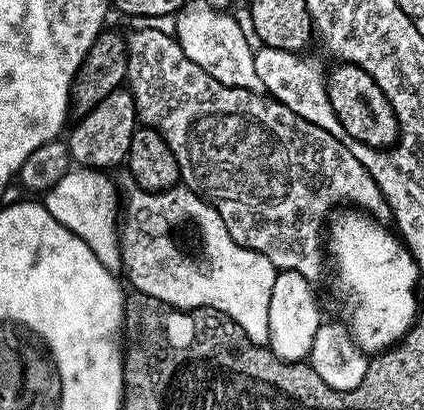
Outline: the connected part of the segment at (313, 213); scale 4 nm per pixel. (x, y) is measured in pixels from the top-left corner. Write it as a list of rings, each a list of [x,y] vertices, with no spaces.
[[[134,30],[131,35],[126,38],[128,68],[126,69],[125,85],[134,98],[139,123],[152,127],[156,132],[160,132],[160,136],[164,136],[168,148],[172,148],[172,152],[176,156],[176,164],[180,164],[182,182],[190,187],[192,193],[199,194],[209,206],[216,208],[216,212],[220,212],[220,216],[224,220],[232,240],[236,240],[236,244],[268,256],[268,260],[272,260],[272,264],[279,271],[295,270],[300,272],[300,276],[317,280],[322,274],[322,258],[324,262],[324,227],[335,211],[349,203],[351,207],[379,220],[391,217],[390,206],[386,203],[386,197],[380,192],[376,180],[372,180],[368,168],[364,168],[364,164],[360,164],[360,160],[356,160],[356,156],[352,156],[349,145],[343,139],[324,132],[324,128],[316,128],[316,124],[308,124],[308,120],[304,120],[304,116],[296,116],[296,112],[292,112],[292,108],[280,104],[274,98],[263,96],[253,90],[232,88],[220,84],[220,80],[208,76],[208,72],[204,72],[204,68],[200,68],[200,64],[192,64],[192,60],[188,60],[188,56],[184,56],[178,39],[169,34],[155,30]]]

